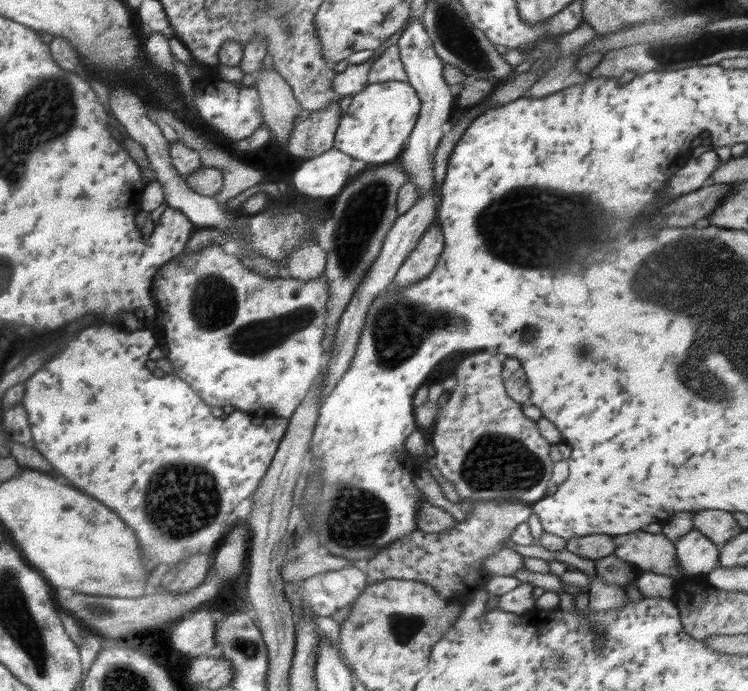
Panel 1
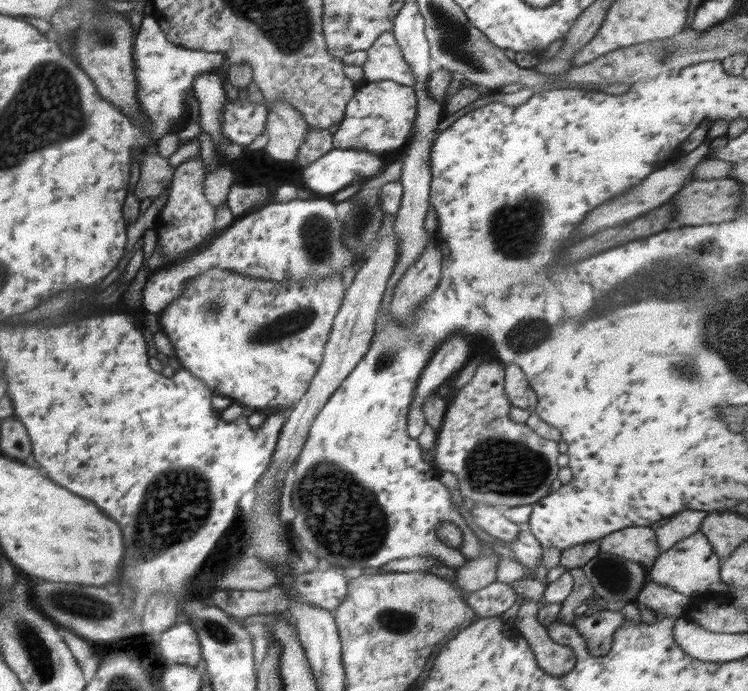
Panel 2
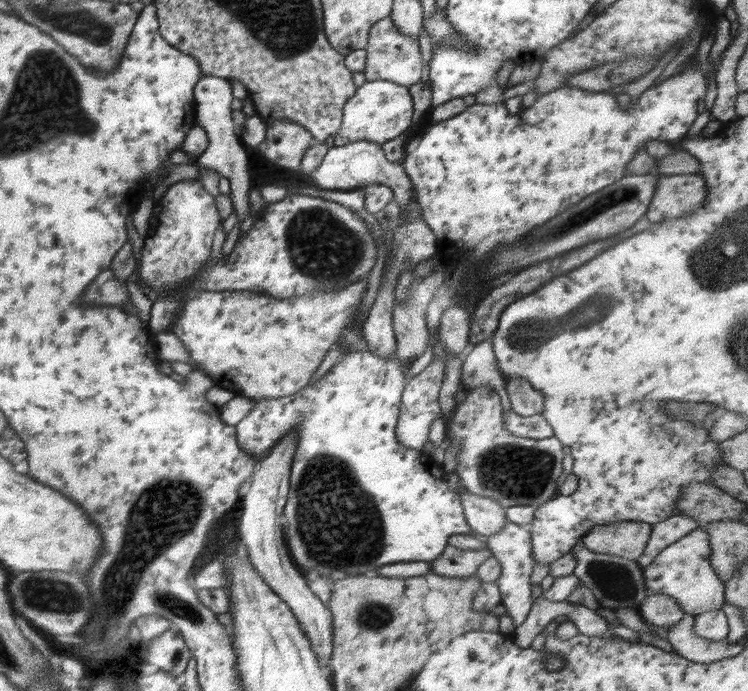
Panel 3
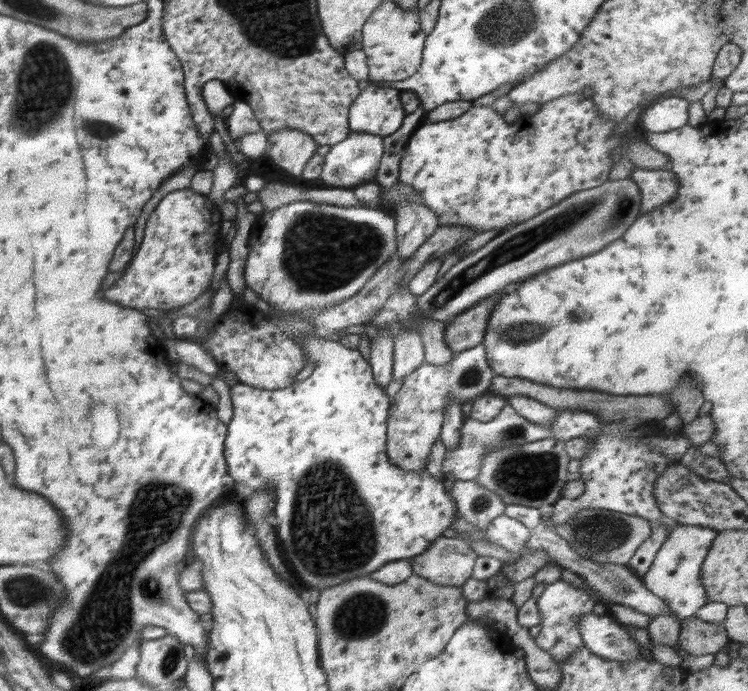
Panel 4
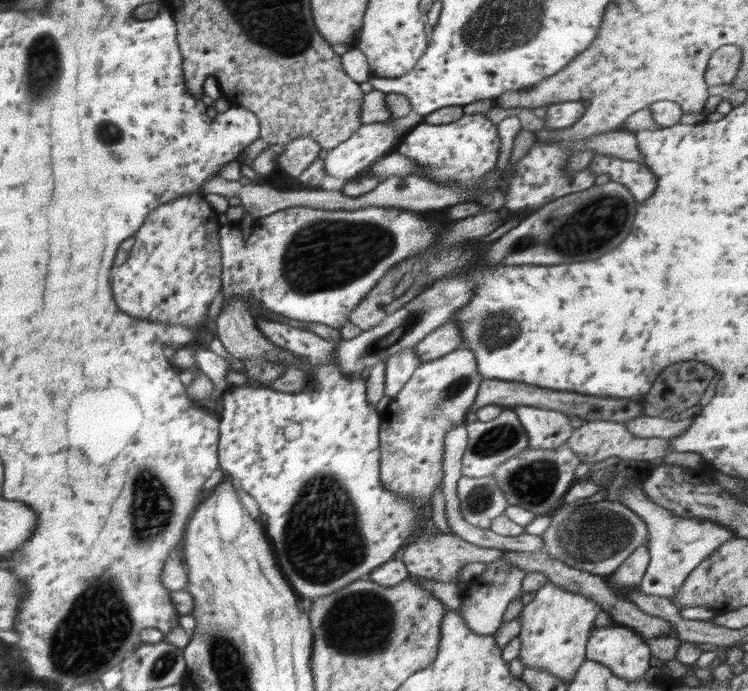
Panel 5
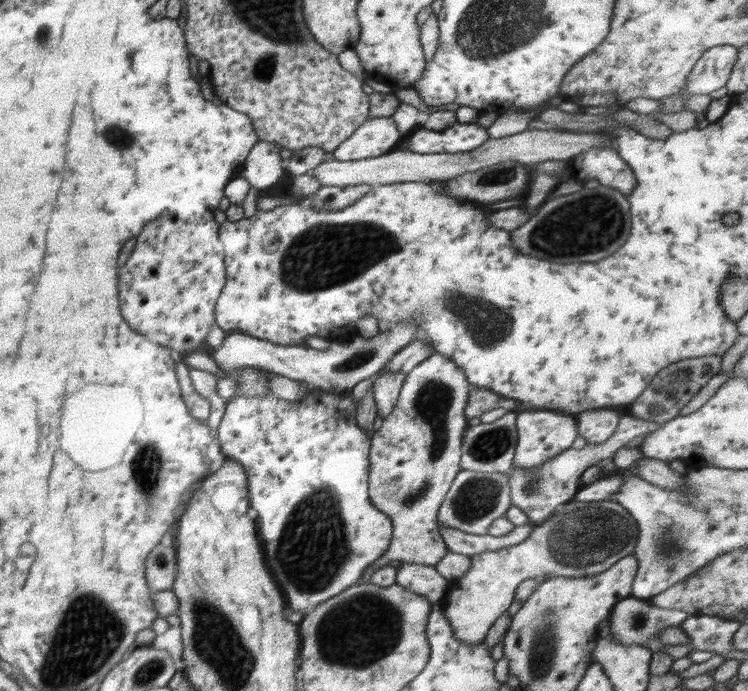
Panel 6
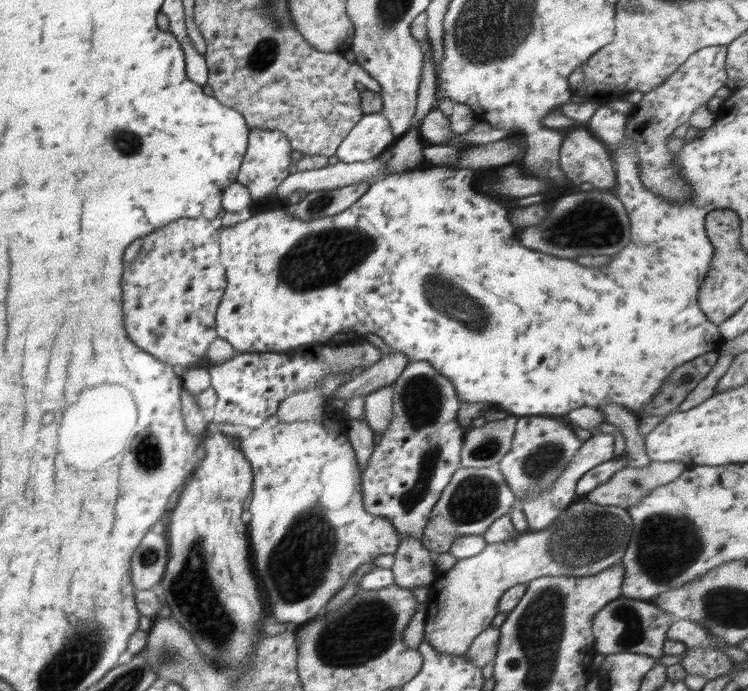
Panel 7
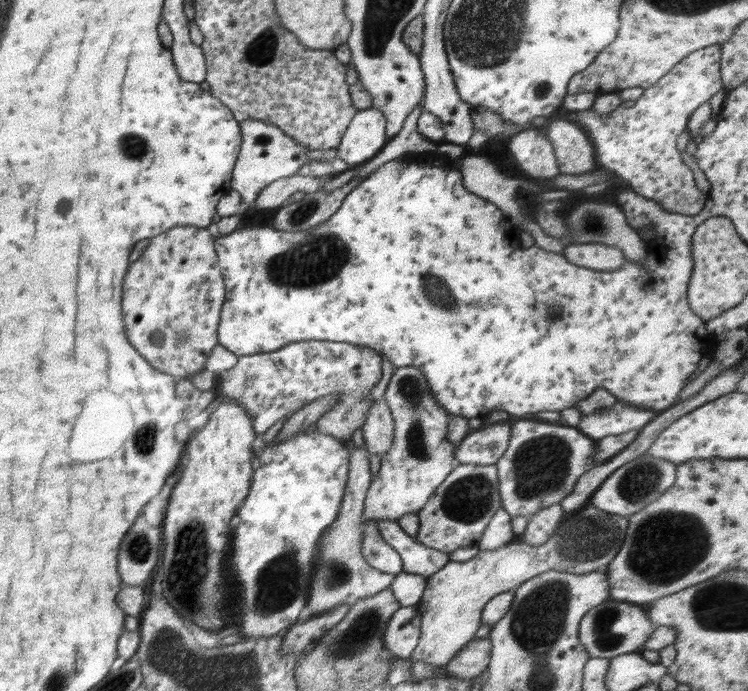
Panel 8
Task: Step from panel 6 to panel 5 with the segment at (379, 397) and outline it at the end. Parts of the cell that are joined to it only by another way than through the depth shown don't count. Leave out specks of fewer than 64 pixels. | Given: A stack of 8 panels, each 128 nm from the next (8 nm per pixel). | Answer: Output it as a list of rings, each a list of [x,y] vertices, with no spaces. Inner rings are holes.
[[[414,348],[404,349],[386,360],[386,382],[383,396],[393,399],[404,384],[412,377],[421,362]]]

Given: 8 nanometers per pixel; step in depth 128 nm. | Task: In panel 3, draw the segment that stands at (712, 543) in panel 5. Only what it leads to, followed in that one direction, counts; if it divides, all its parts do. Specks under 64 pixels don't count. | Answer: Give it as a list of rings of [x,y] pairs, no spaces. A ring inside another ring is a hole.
[[[704,528],[692,530],[674,541],[643,569],[645,586],[651,593],[667,594],[676,599],[685,614],[696,616],[709,610],[722,608],[725,602],[725,585],[711,565],[709,534]]]

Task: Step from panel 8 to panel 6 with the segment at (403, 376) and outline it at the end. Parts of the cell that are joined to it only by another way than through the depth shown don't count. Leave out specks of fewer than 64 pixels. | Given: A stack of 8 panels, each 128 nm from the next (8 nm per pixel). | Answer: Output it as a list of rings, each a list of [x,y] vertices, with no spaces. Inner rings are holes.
[[[432,353],[406,375],[393,411],[383,419],[382,426],[371,438],[369,453],[369,499],[372,506],[390,517],[393,526],[391,543],[380,559],[367,566],[359,583],[369,582],[374,571],[391,563],[418,563],[435,568],[449,551],[438,530],[437,514],[460,468],[461,443],[468,427],[465,408],[472,388],[464,371],[443,354]]]

